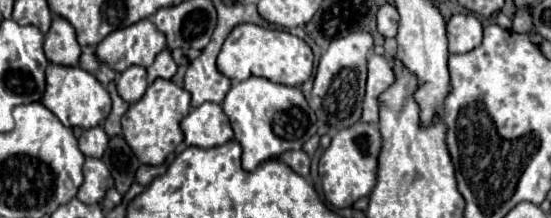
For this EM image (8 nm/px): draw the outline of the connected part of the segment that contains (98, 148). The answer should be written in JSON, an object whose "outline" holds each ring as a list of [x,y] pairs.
{"outline":[[[93,127],[89,131],[83,131],[83,135],[79,137],[79,149],[85,157],[101,159],[107,143],[109,143],[109,137],[101,127]]]}

